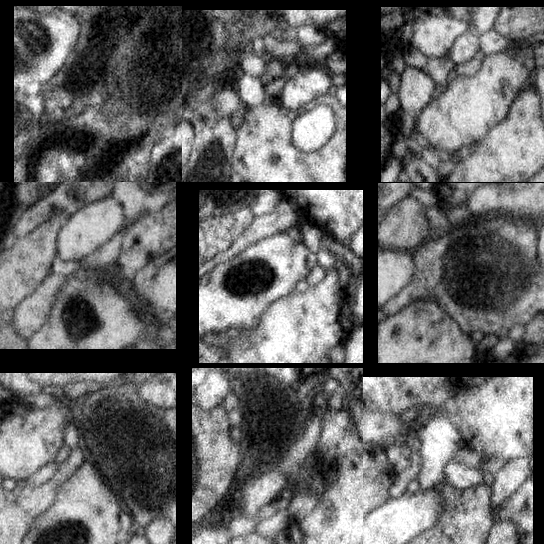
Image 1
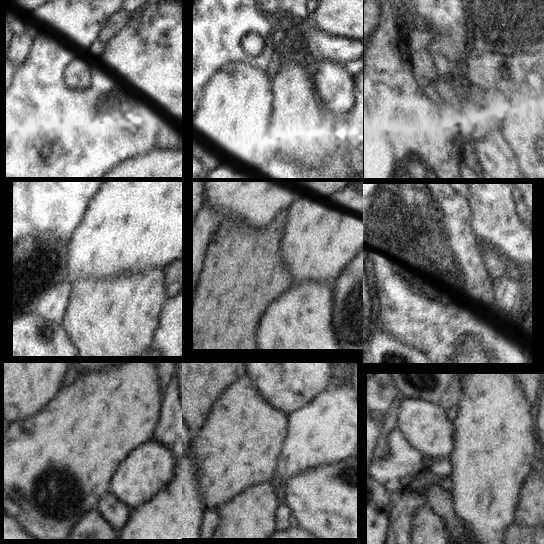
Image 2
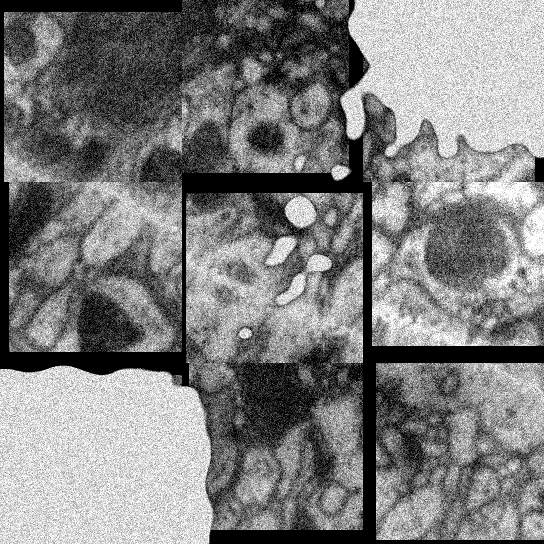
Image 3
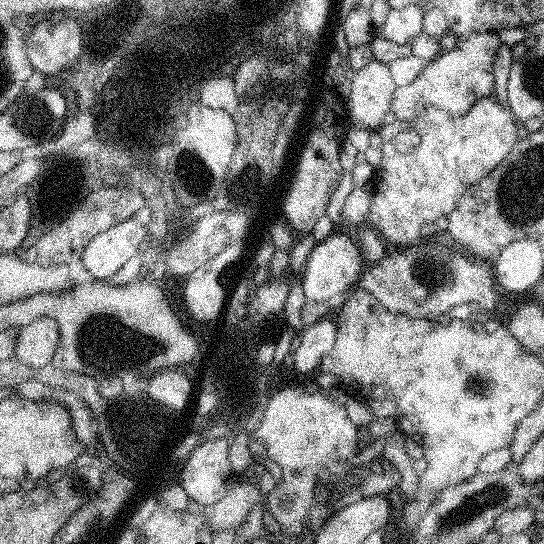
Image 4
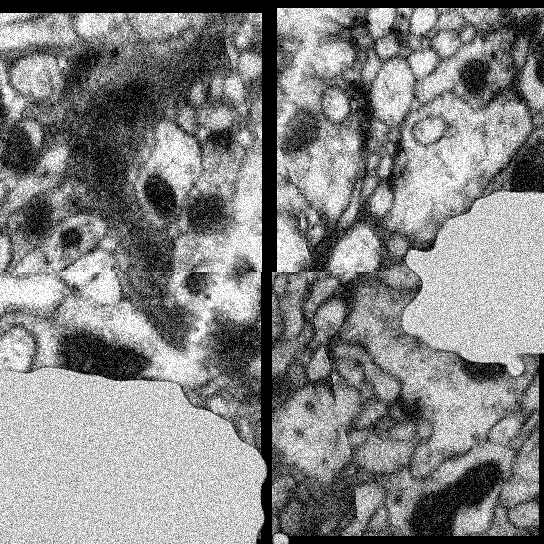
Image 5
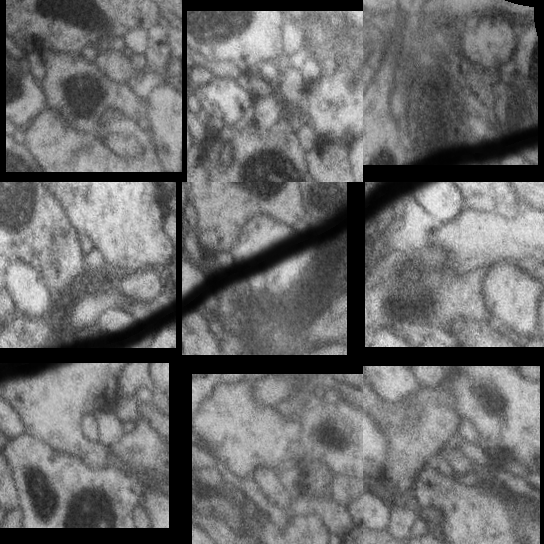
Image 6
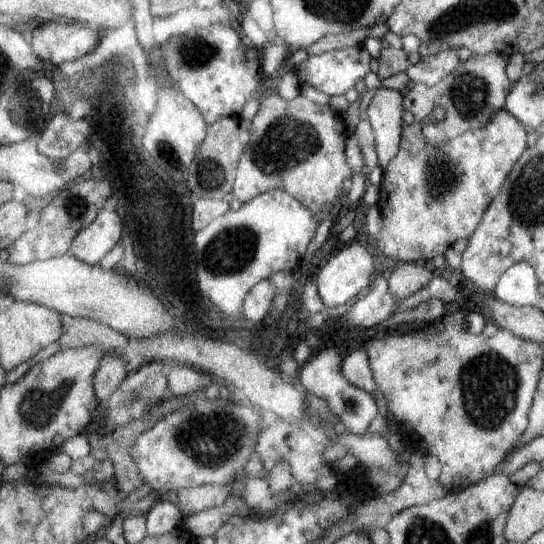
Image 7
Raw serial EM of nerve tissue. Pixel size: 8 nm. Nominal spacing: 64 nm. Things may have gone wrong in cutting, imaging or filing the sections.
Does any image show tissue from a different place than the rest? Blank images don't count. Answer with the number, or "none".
2

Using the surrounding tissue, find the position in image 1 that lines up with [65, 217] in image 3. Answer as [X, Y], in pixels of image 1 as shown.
[44, 211]

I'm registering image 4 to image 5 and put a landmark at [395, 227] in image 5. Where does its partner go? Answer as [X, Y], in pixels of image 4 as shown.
[371, 235]

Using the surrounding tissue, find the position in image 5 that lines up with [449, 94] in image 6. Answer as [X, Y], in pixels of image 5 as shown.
[87, 126]

